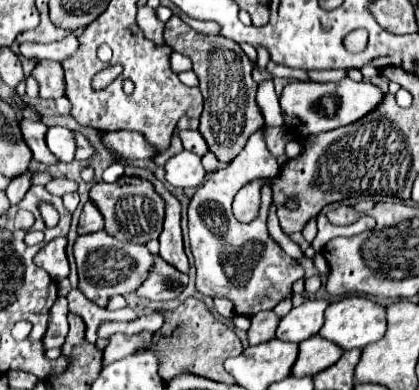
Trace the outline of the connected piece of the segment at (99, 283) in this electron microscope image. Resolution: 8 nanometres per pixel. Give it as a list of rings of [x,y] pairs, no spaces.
[[[106,231],[80,235],[74,243],[74,257],[78,265],[80,291],[100,307],[106,307],[108,297],[126,295],[132,293],[136,287],[140,287],[142,279],[146,279],[146,273],[152,267],[152,255],[144,245],[120,243],[112,239]]]

